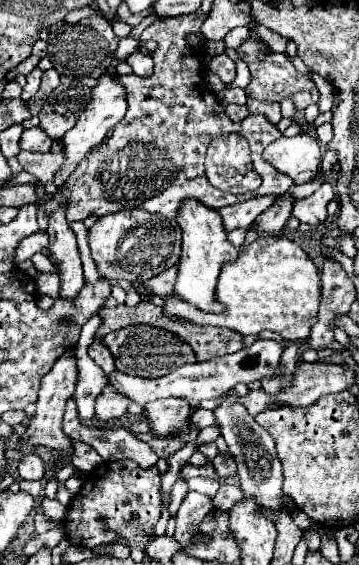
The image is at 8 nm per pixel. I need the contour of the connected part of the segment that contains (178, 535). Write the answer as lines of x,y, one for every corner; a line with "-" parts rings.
189,491
183,499
179,513
177,513
177,529
175,529
175,541
181,545
181,549
187,549
189,545
197,543
209,543
211,537
195,531
195,527
205,519
205,515
213,509
213,501
197,491

